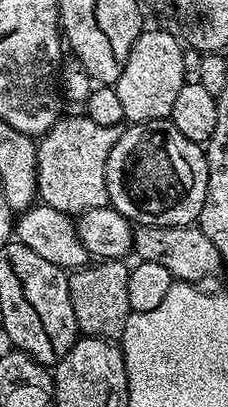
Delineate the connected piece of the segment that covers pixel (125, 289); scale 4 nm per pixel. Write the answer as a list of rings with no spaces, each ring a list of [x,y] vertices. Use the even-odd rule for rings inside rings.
[[[104,259],[72,270],[67,276],[69,301],[73,301],[73,317],[80,332],[93,339],[118,340],[127,318],[133,314],[129,305],[128,264],[122,259]]]

